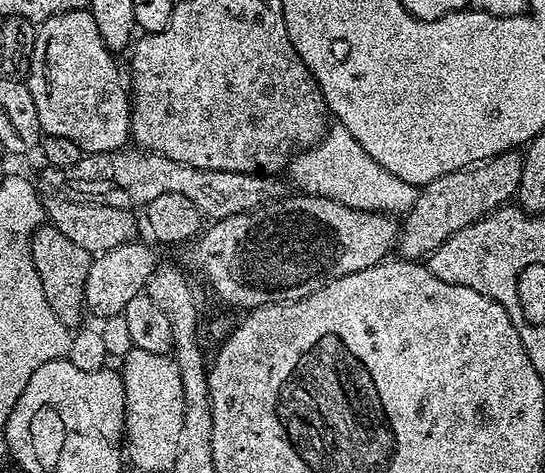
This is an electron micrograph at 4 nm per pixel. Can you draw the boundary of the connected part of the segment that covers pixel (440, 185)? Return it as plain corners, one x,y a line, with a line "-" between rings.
519,149
507,150
489,158
487,162
478,162
464,170
455,170
438,176
430,184
420,187
418,200
414,208
403,215
398,226
395,249
400,250
399,257
404,260
424,260
432,254
454,232
472,226
480,218
485,218
511,203
517,197
522,180
524,155

